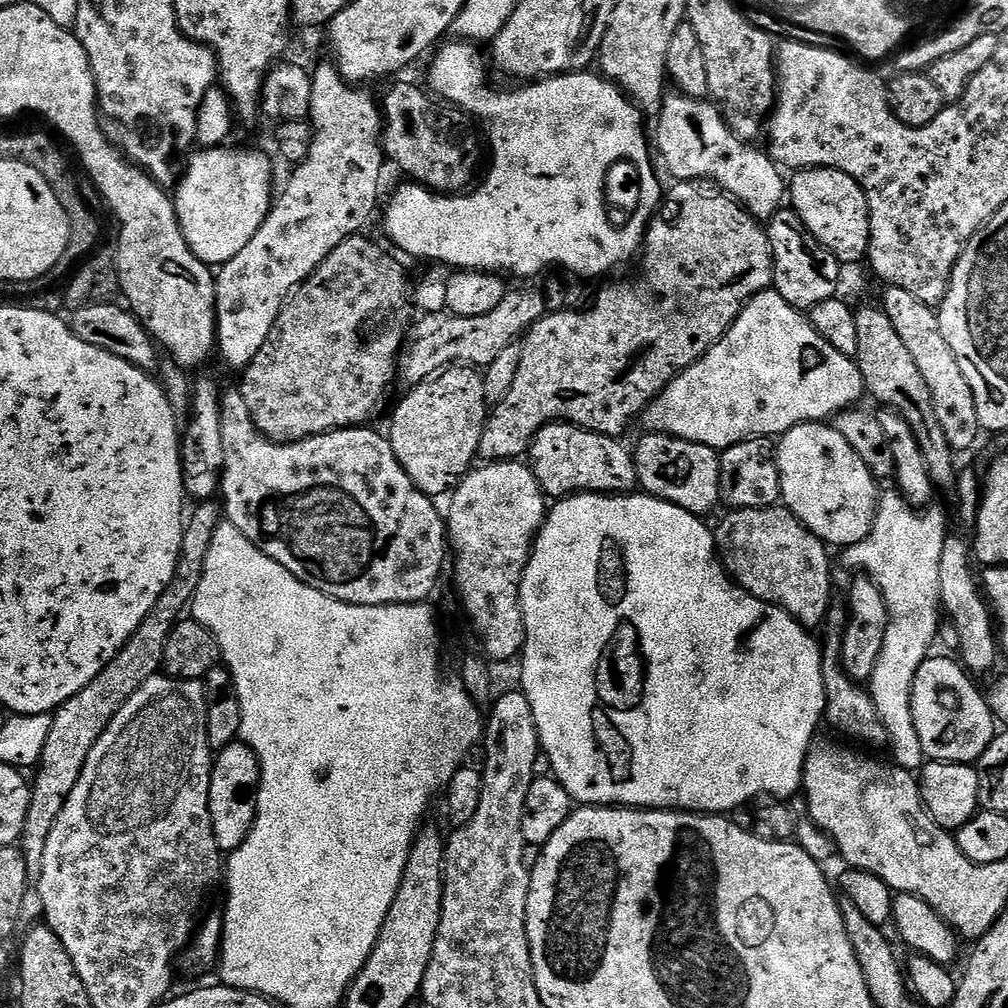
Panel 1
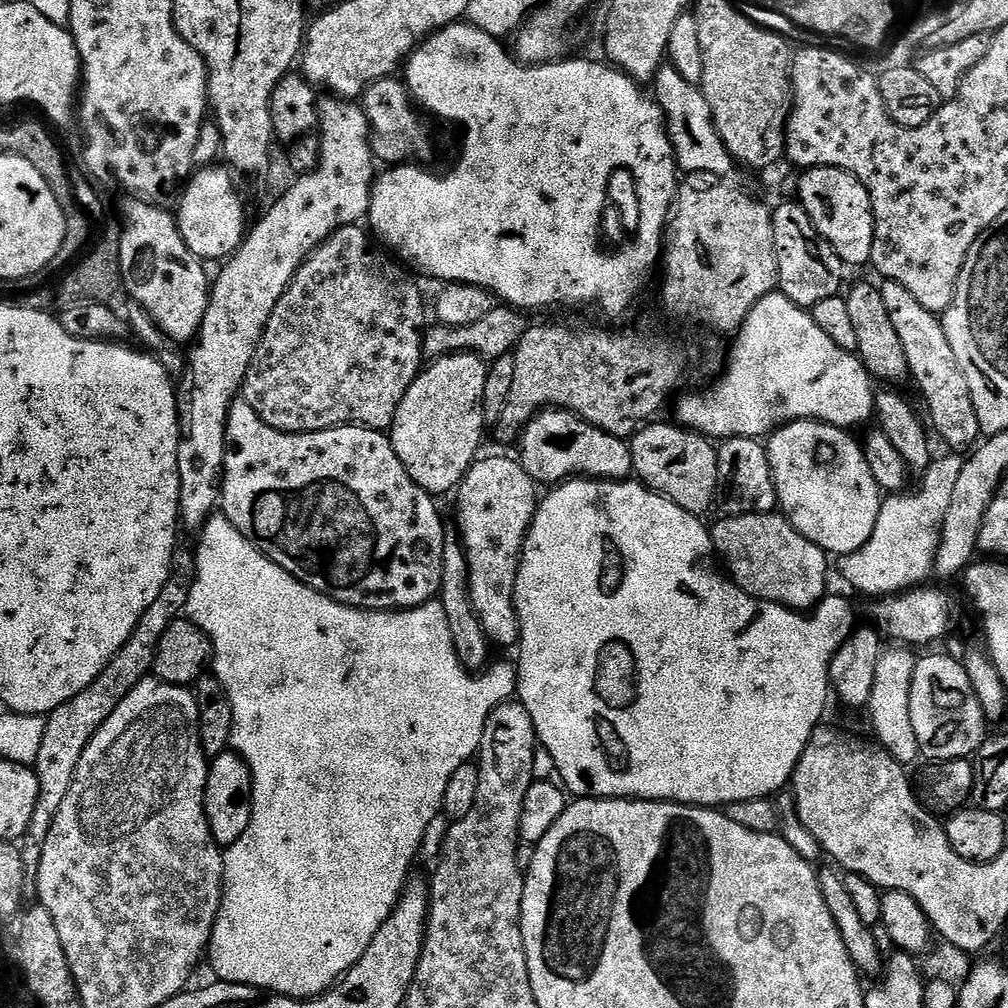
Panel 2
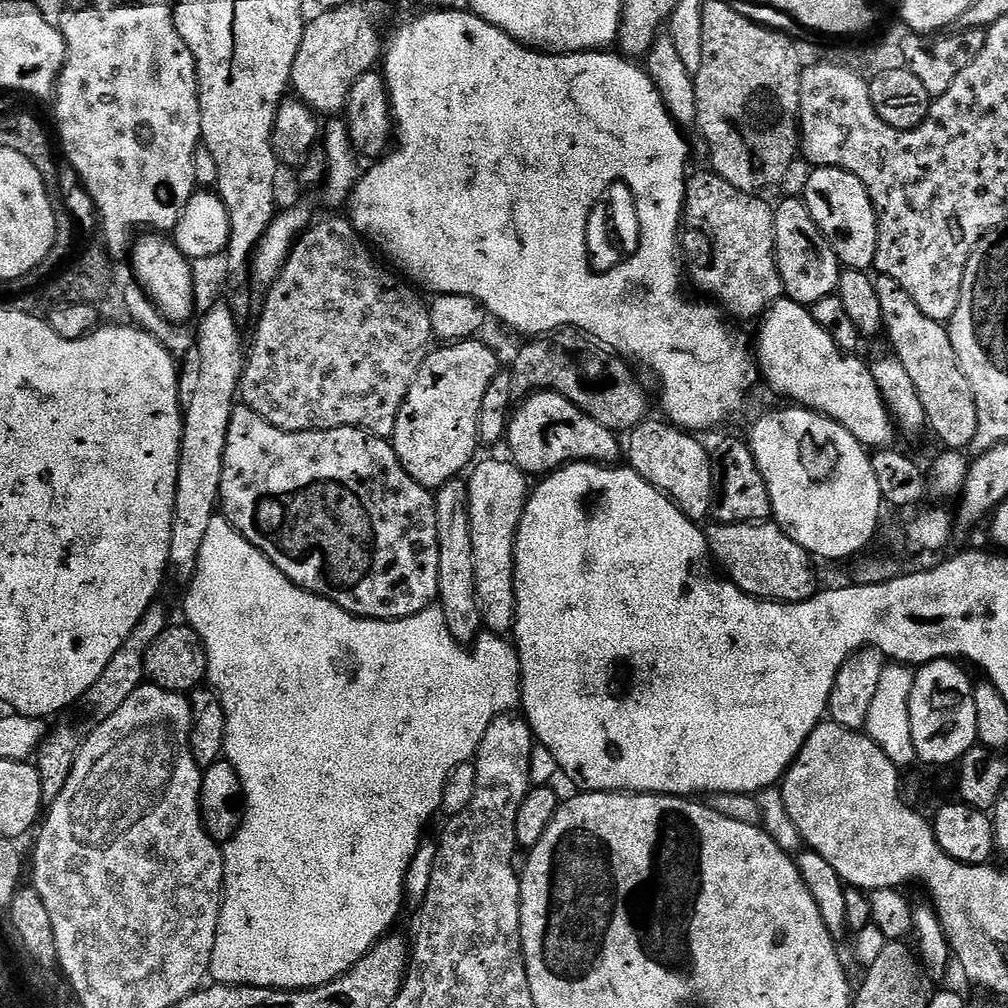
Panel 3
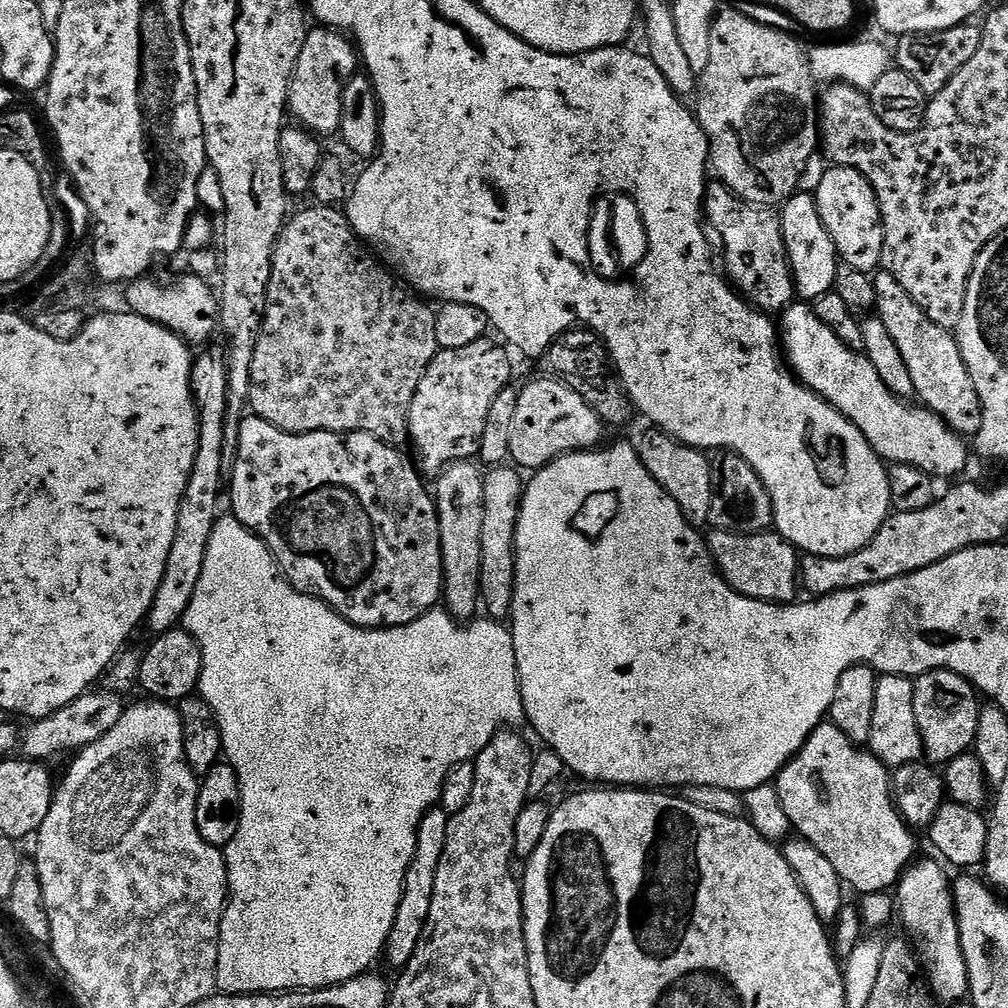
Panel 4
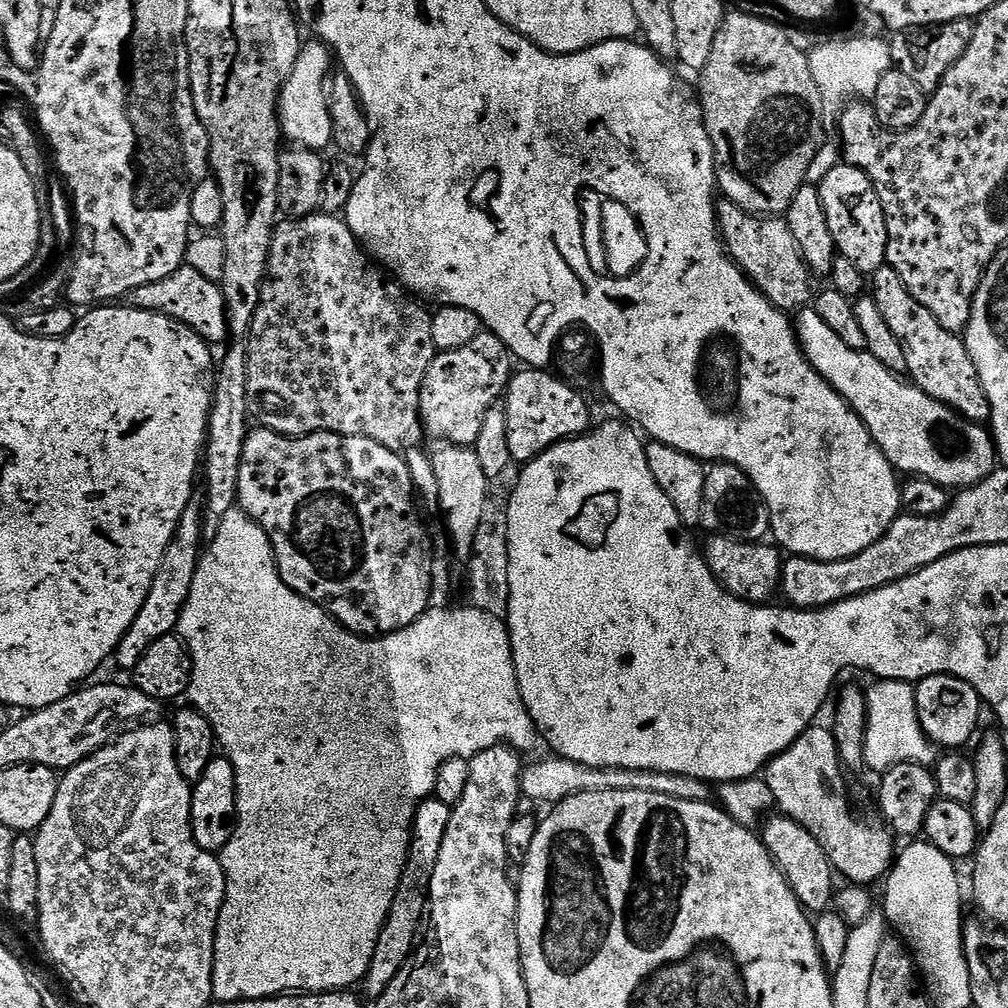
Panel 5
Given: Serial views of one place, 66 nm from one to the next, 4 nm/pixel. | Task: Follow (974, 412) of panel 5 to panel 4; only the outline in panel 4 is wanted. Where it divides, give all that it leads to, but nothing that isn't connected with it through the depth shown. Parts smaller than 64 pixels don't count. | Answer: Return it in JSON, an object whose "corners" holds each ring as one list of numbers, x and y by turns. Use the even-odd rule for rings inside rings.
{"corners":[[883,270,875,273,874,298,875,315,886,322,886,330,890,330,890,338,894,338,910,370,910,379,914,381,916,391,915,399,923,407,938,414,942,422,946,422,961,436,975,437,976,431,982,426,982,402,978,398,974,378,970,378,970,370,966,370,966,362,962,362,955,335,949,329,930,322,930,318,922,314,918,302,906,294,894,274]]}

